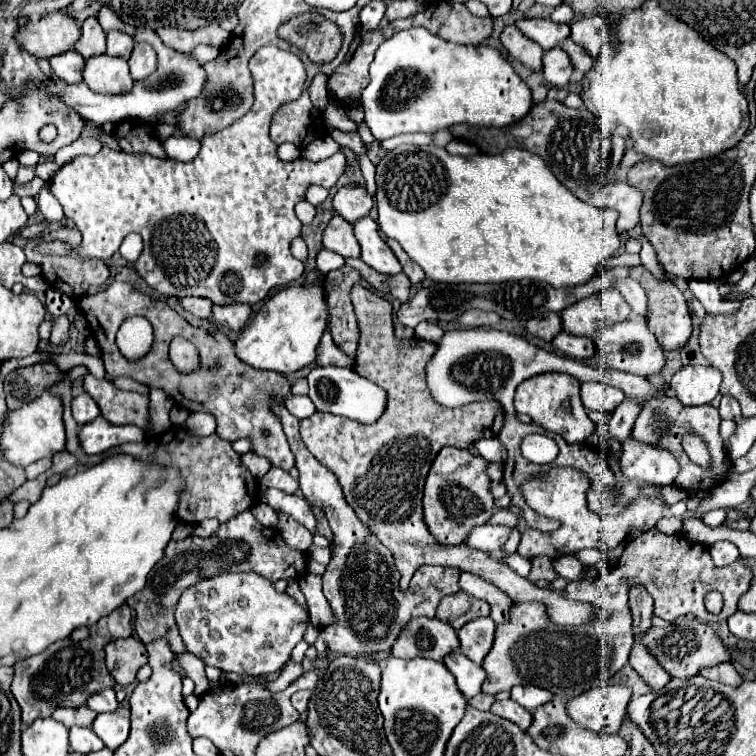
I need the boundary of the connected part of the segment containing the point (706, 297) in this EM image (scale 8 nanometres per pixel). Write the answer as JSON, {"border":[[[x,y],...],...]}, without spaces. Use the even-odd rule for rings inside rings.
{"border":[[[690,281],[689,289],[692,294],[702,303],[707,313],[730,315],[736,309],[740,309],[740,297],[732,301],[722,301],[718,291],[717,281]]]}

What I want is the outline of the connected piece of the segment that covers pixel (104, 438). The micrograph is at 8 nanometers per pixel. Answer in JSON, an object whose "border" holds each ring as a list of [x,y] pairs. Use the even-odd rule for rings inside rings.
{"border":[[[104,417],[94,419],[92,423],[80,429],[80,445],[88,455],[96,455],[118,447],[122,443],[144,441],[144,431],[136,425],[112,425]]]}

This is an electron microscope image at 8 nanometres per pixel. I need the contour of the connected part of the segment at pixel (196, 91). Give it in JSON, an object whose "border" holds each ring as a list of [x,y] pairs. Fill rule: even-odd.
{"border":[[[148,27],[136,29],[134,39],[136,41],[146,41],[146,43],[150,43],[156,49],[156,53],[158,53],[158,69],[148,79],[136,81],[130,93],[124,93],[124,95],[102,95],[102,93],[90,91],[86,83],[68,85],[68,83],[62,83],[62,79],[58,79],[58,77],[52,77],[46,83],[46,89],[50,93],[56,93],[70,107],[74,107],[84,119],[94,121],[96,125],[104,125],[106,121],[118,123],[122,119],[144,119],[144,121],[156,123],[156,117],[160,113],[176,111],[188,99],[200,95],[202,85],[204,85],[204,79],[206,79],[206,73],[204,73],[204,69],[202,69],[202,65],[198,61],[194,61],[188,55],[182,55],[182,53],[166,47],[162,43],[162,39],[152,29],[148,29]]]}

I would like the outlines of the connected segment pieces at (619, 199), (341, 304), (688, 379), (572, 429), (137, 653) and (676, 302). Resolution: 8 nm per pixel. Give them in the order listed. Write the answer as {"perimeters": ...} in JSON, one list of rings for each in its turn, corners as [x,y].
{"perimeters":[[[[612,181],[600,187],[596,195],[590,197],[590,205],[596,205],[600,209],[616,209],[620,213],[616,221],[618,233],[630,231],[634,225],[638,225],[638,211],[642,205],[642,195],[636,191],[636,187],[628,185],[626,181]]],[[[344,265],[336,271],[330,271],[324,277],[326,301],[330,307],[328,329],[334,335],[334,343],[352,359],[354,359],[356,349],[358,349],[360,327],[358,327],[356,313],[352,309],[350,289],[352,289],[352,285],[360,283],[360,279],[362,279],[360,273],[348,265]]],[[[688,365],[682,367],[670,381],[672,393],[684,405],[706,405],[720,391],[722,375],[714,367],[706,365]]],[[[542,373],[526,379],[514,395],[516,413],[526,413],[532,421],[552,433],[562,435],[568,443],[584,443],[594,433],[594,423],[580,401],[580,383],[566,373]]],[[[134,637],[106,645],[106,665],[118,685],[130,685],[144,663],[148,663],[148,651],[144,643]]],[[[630,267],[630,277],[636,279],[648,297],[648,315],[646,315],[646,325],[648,329],[654,331],[658,343],[662,345],[664,351],[676,351],[682,349],[692,333],[692,317],[688,311],[688,303],[682,295],[682,291],[670,283],[670,281],[658,281],[656,277],[652,277],[650,271],[646,271],[644,267]]]]}

